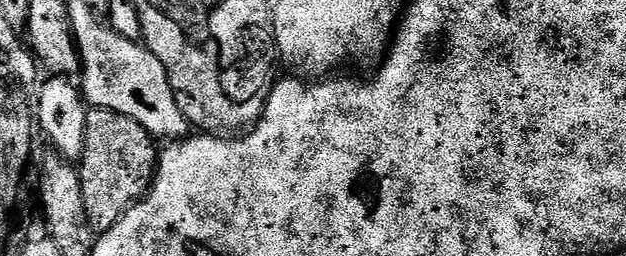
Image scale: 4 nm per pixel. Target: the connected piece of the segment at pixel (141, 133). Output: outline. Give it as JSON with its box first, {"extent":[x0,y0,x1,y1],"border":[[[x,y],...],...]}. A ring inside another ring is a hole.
{"extent":[78,108,158,232],"border":[[[92,108],[89,111],[84,155],[78,162],[78,171],[82,182],[82,202],[86,202],[86,218],[93,232],[109,232],[133,204],[147,196],[157,163],[158,144],[146,126],[114,110]]]}

